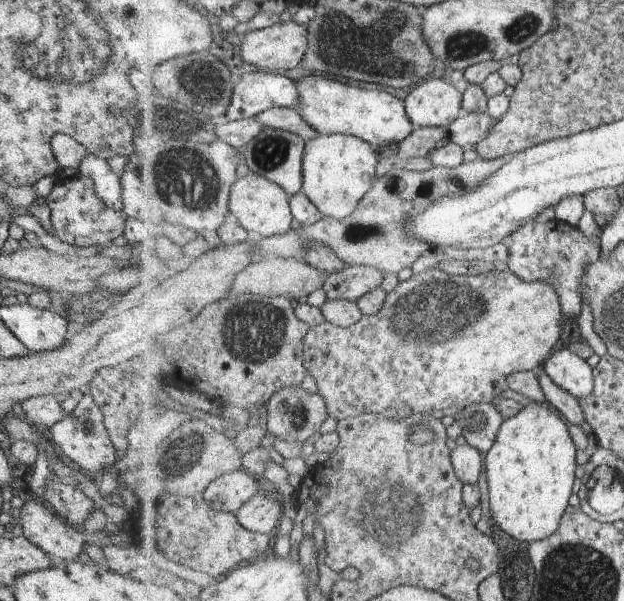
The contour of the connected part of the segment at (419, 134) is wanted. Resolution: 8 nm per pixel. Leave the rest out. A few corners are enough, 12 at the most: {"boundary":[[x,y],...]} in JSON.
{"boundary":[[418,126],[398,155],[429,158],[448,137],[447,127]]}

